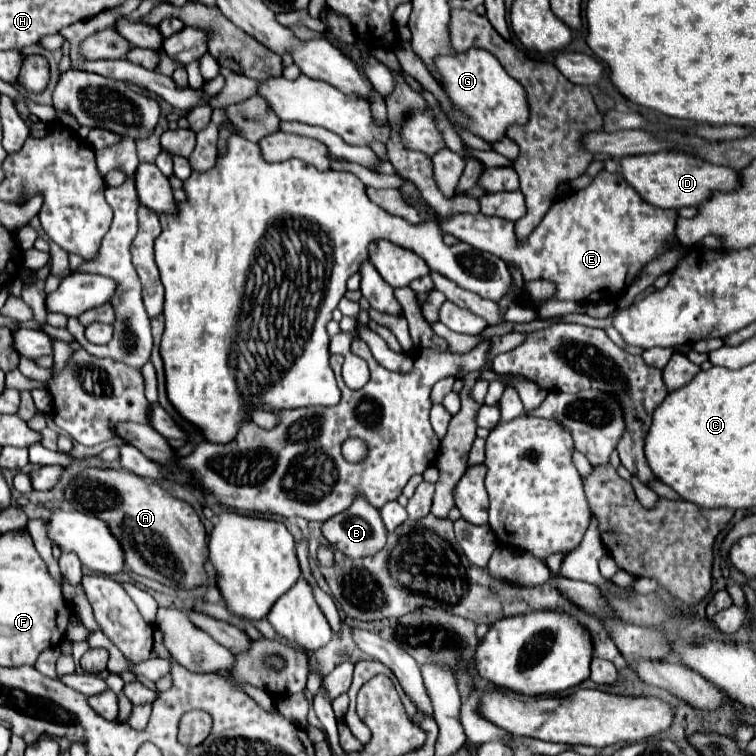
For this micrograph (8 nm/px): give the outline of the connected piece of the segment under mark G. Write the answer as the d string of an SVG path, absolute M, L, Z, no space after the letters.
M469 49L467 53L455 53L453 57L437 57L435 63L445 81L445 93L457 109L453 113L445 113L449 119L457 119L489 143L505 137L509 125L527 123L529 107L523 87L505 73L501 63L491 53L483 49Z

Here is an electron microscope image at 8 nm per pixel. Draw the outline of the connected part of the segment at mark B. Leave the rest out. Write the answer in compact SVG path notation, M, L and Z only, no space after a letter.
M355 499L355 503L347 511L327 519L321 527L321 533L331 547L339 549L343 555L347 555L351 559L371 557L371 555L379 553L385 547L385 539L387 539L387 531L385 531L385 525L381 521L379 511L363 499Z

